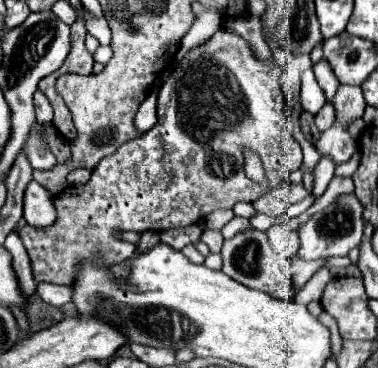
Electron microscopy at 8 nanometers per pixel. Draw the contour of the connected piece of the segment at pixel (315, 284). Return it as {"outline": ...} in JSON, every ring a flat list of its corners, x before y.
{"outline":[[326,268,318,270,318,272,306,282,306,286,296,294,294,300,300,302,300,304,310,304,312,300,320,300,322,292,324,292,324,284,326,284,330,278,332,278,332,274,330,274]]}

